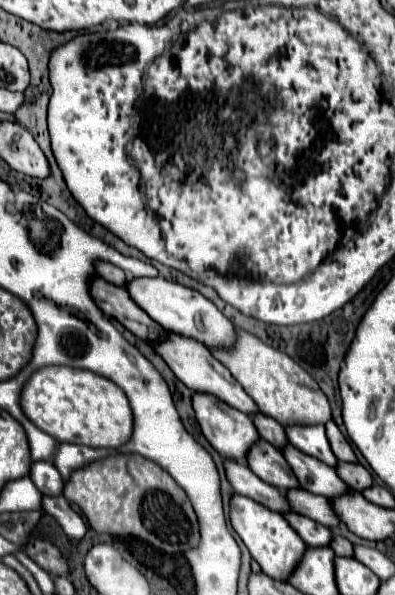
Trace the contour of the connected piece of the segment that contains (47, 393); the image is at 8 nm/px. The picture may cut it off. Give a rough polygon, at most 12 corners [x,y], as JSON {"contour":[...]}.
{"contour":[[43,366],[23,414],[57,442],[119,448],[131,408],[111,380]]}

